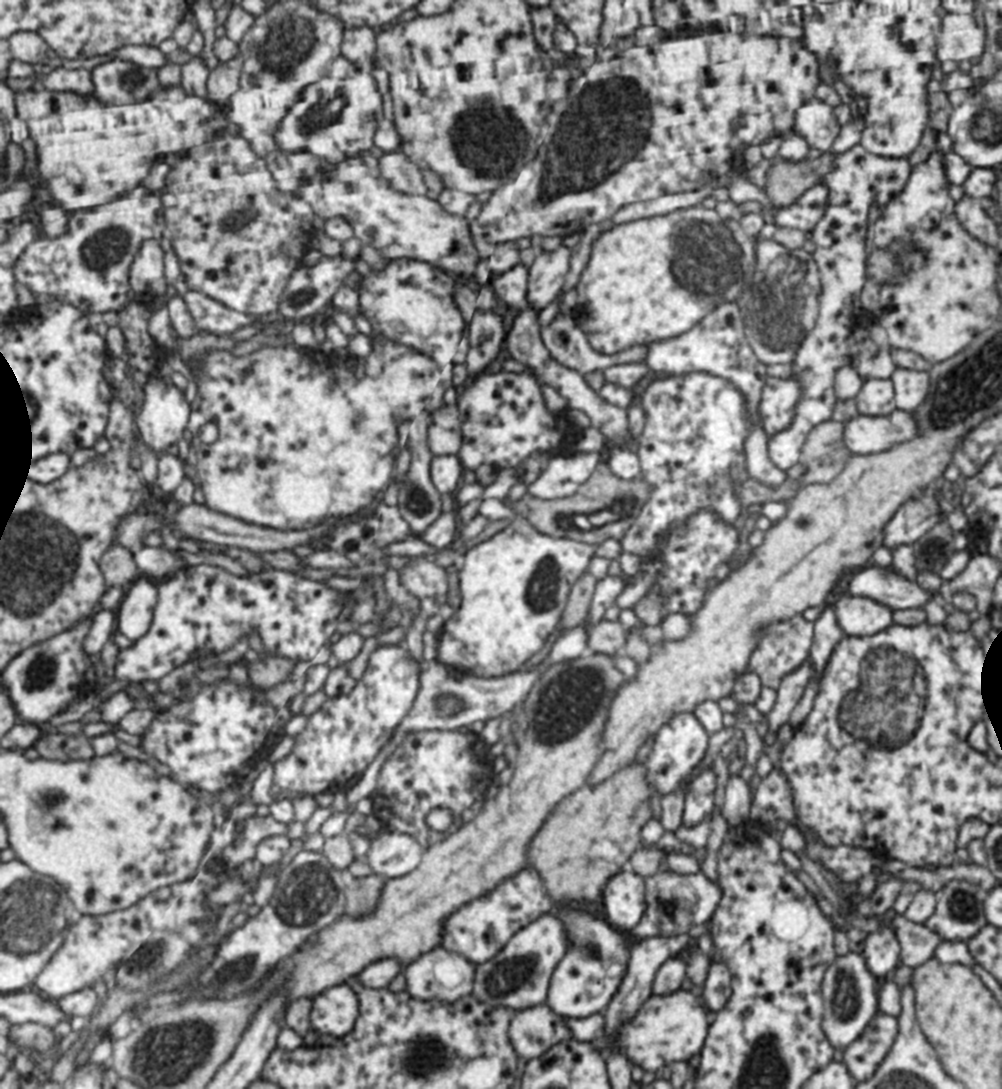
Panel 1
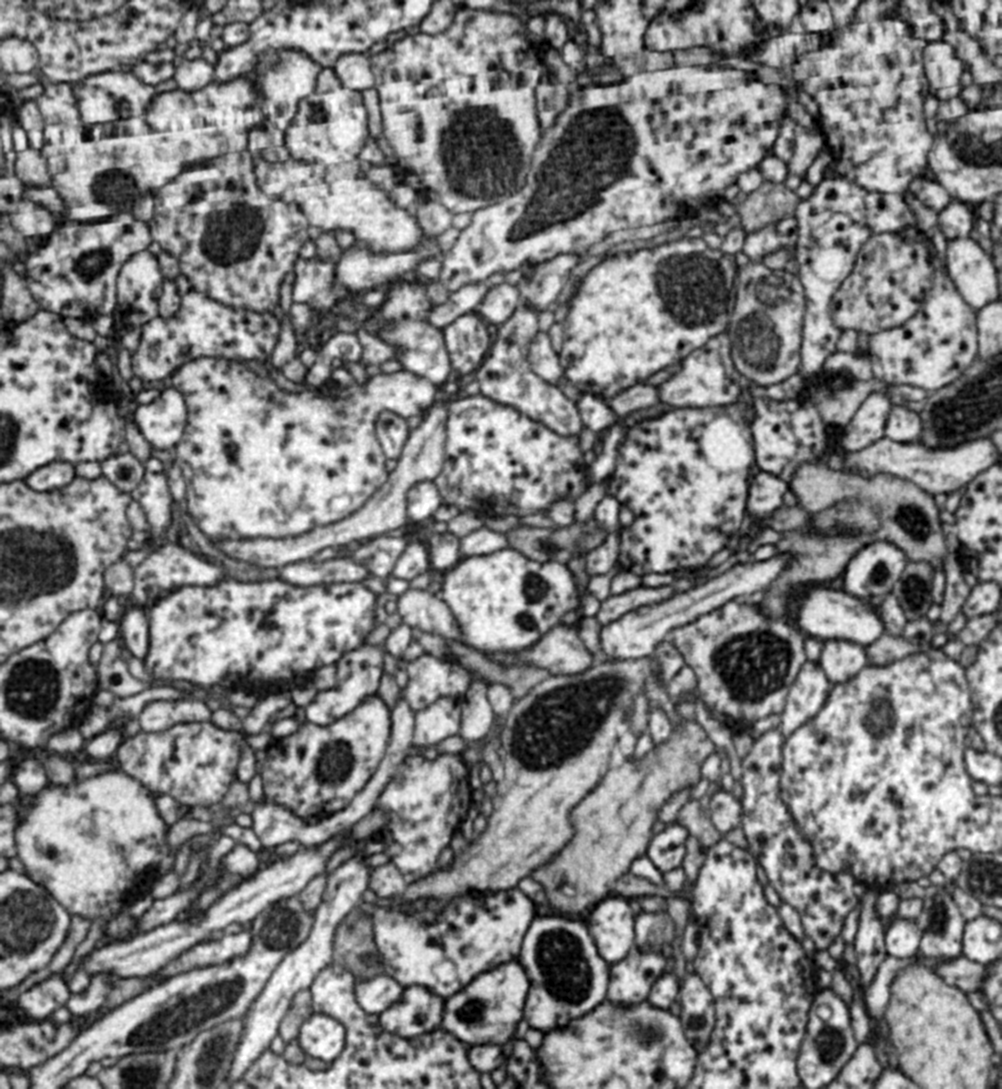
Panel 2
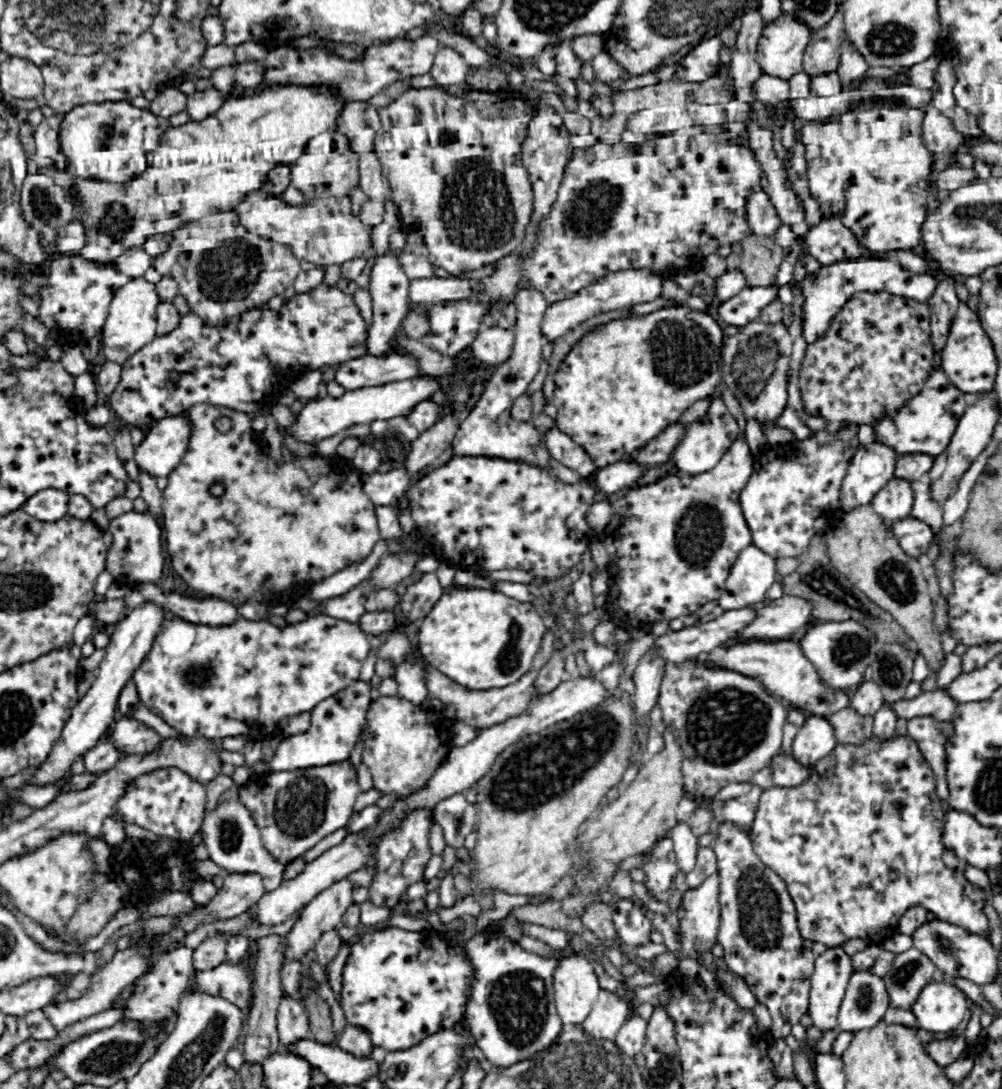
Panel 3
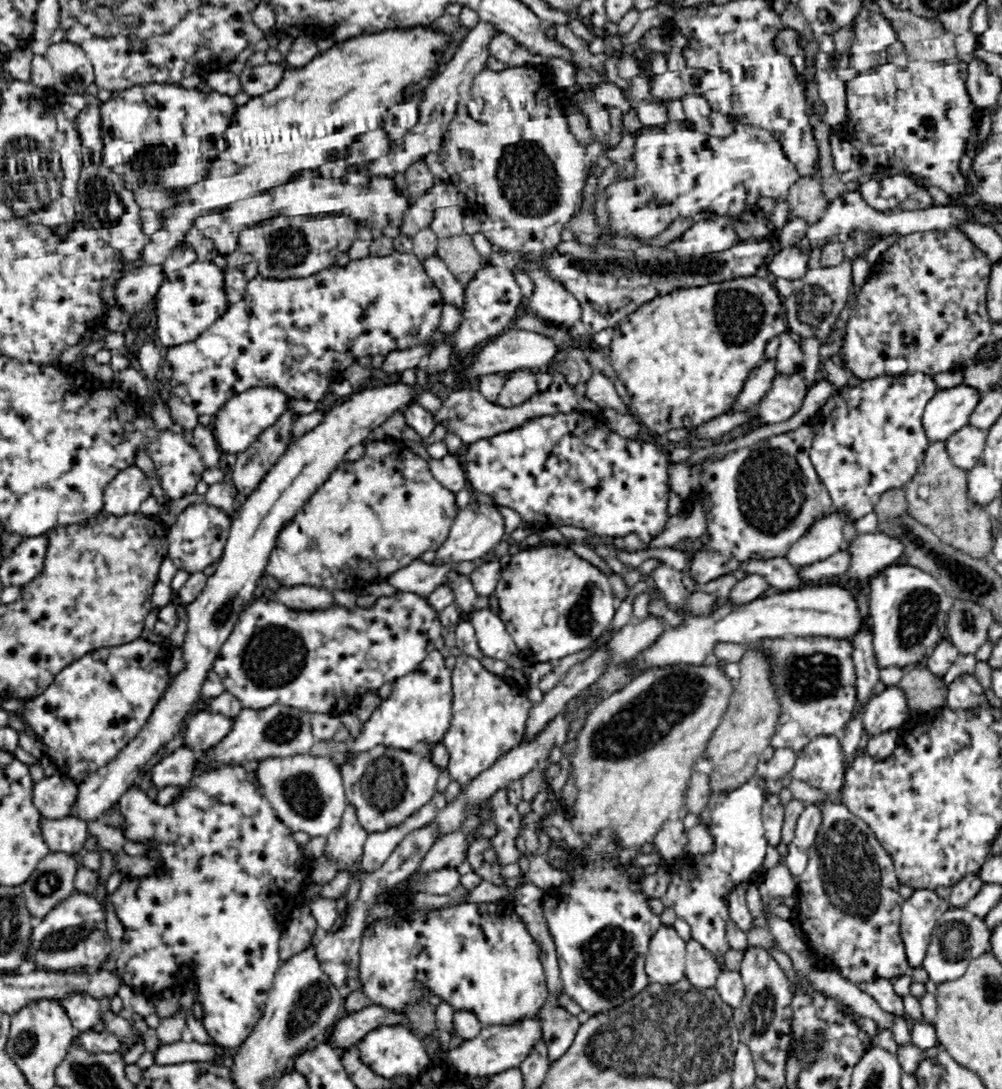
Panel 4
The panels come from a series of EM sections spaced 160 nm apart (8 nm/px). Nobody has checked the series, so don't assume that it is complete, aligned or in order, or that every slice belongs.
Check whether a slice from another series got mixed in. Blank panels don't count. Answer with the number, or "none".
none

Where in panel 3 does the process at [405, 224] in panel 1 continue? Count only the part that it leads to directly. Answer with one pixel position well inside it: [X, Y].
[325, 232]

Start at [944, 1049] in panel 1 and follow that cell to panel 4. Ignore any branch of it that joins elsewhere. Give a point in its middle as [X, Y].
[991, 1021]

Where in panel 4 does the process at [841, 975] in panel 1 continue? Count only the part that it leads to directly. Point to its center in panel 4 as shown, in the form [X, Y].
[875, 1085]

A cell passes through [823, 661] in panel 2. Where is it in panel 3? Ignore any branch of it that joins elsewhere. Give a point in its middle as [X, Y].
[816, 741]

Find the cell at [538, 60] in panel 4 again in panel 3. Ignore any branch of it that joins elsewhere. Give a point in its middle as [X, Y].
[450, 69]

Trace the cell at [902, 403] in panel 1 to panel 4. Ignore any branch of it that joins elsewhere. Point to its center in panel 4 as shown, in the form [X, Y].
[966, 448]

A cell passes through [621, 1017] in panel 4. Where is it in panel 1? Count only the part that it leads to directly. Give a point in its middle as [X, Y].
[670, 1028]

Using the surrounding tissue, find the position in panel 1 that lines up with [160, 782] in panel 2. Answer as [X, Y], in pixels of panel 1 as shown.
[171, 770]

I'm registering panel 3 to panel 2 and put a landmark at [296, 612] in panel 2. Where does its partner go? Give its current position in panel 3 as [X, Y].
[272, 652]

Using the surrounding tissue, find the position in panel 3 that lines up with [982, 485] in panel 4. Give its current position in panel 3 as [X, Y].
[914, 540]

